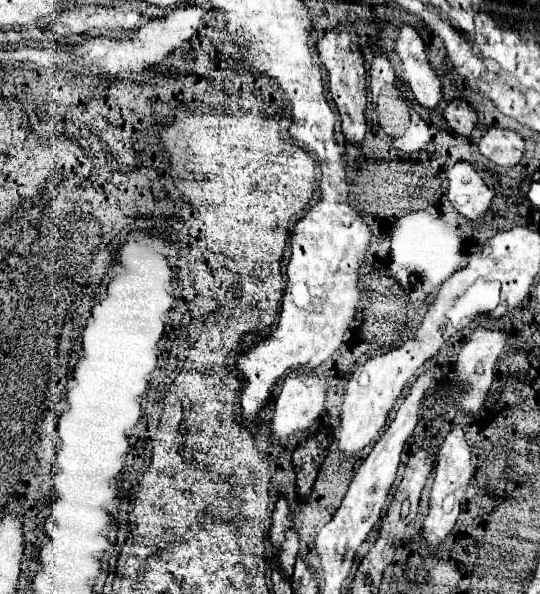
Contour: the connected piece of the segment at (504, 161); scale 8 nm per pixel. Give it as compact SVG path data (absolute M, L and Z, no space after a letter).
M490 127L478 139L478 149L488 161L500 167L512 167L524 155L524 139L516 131Z

